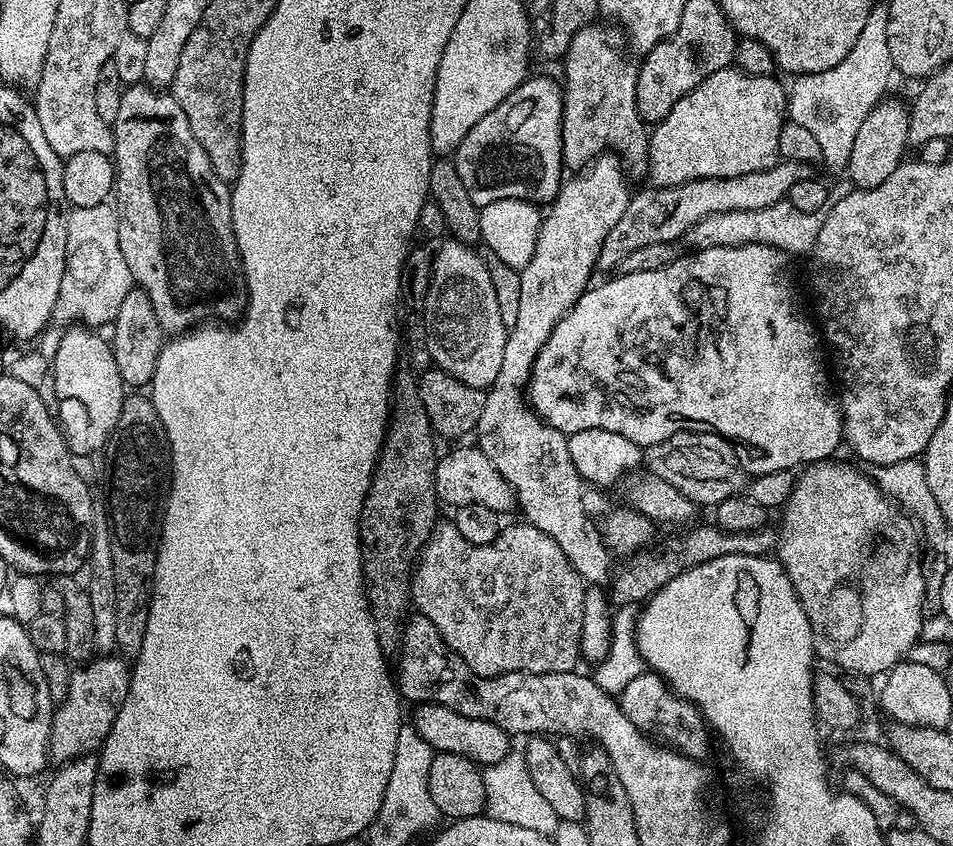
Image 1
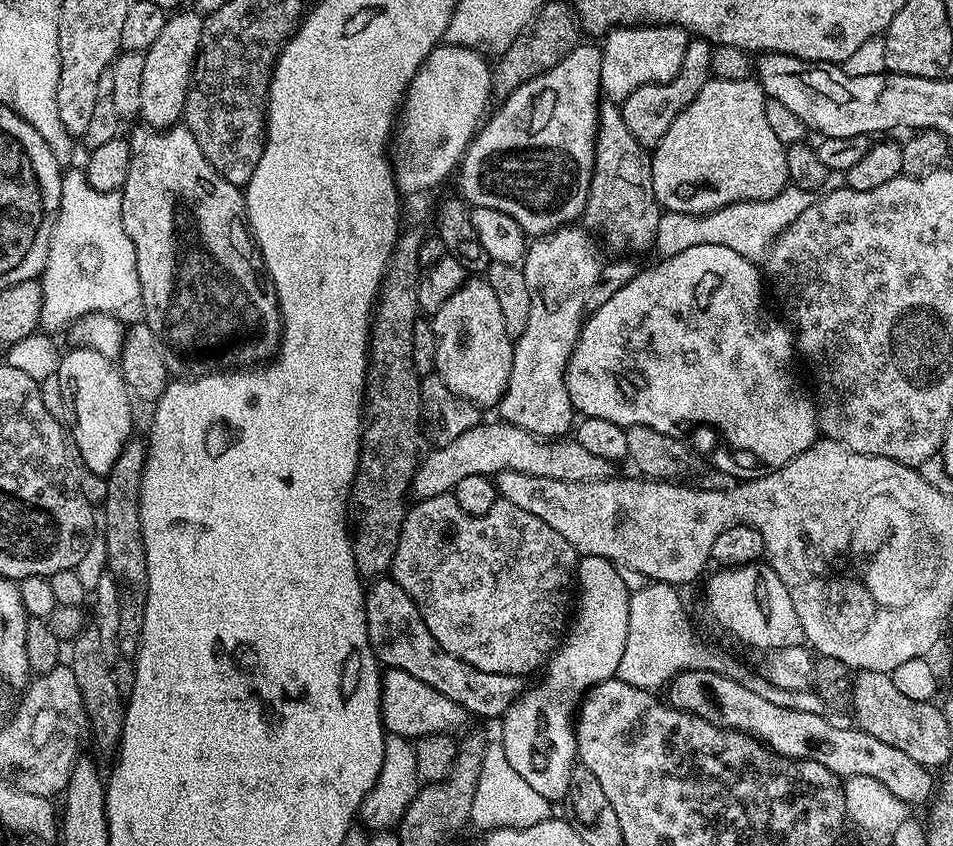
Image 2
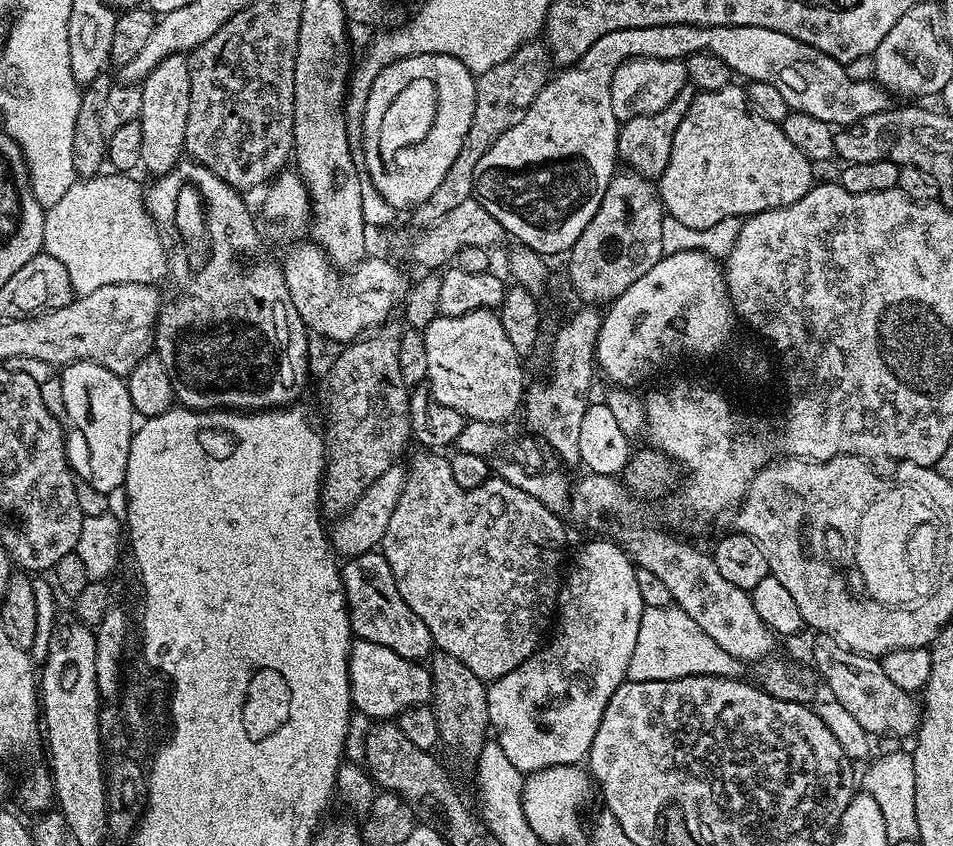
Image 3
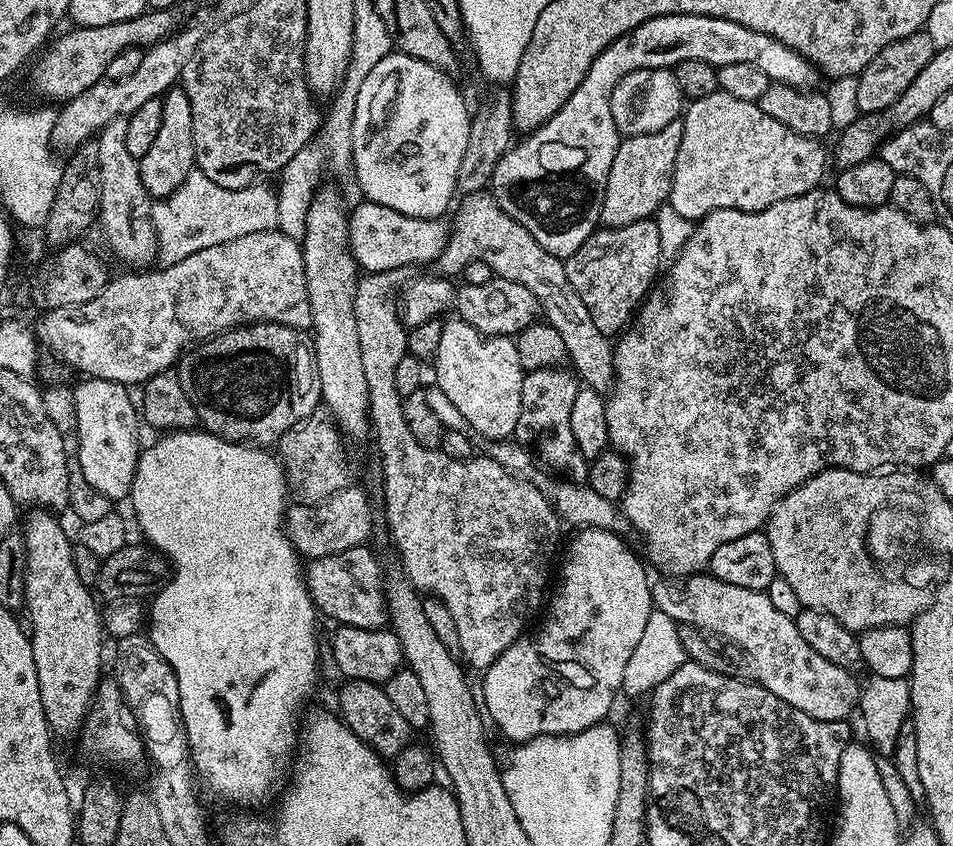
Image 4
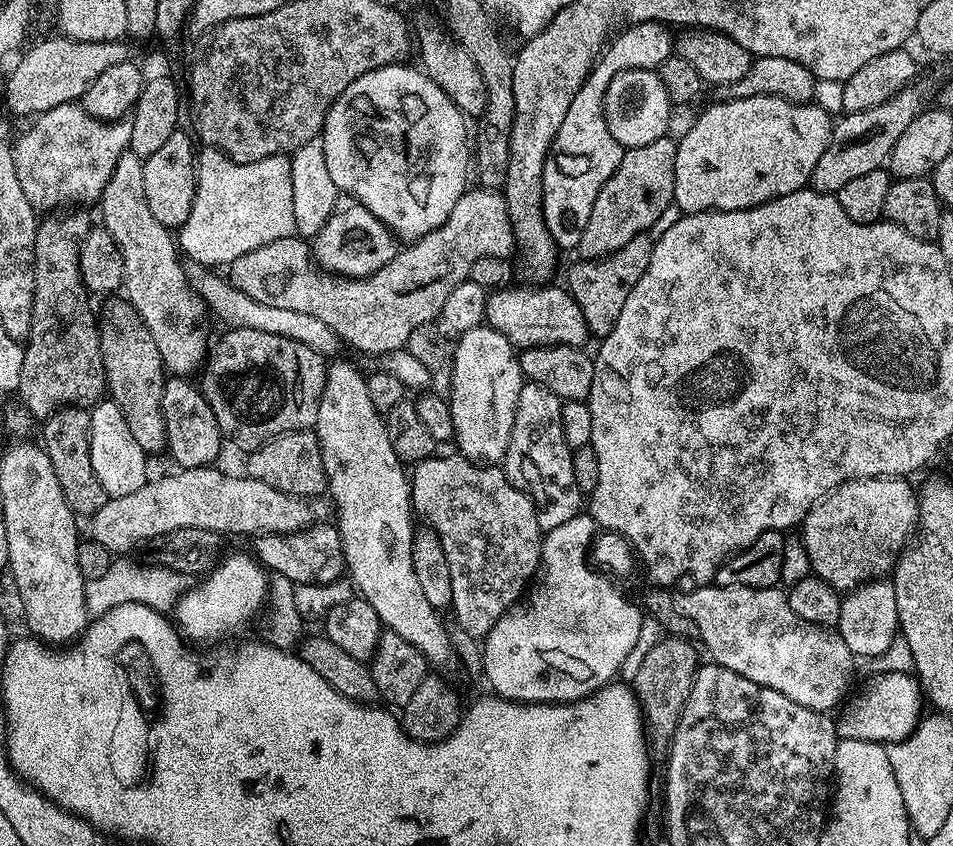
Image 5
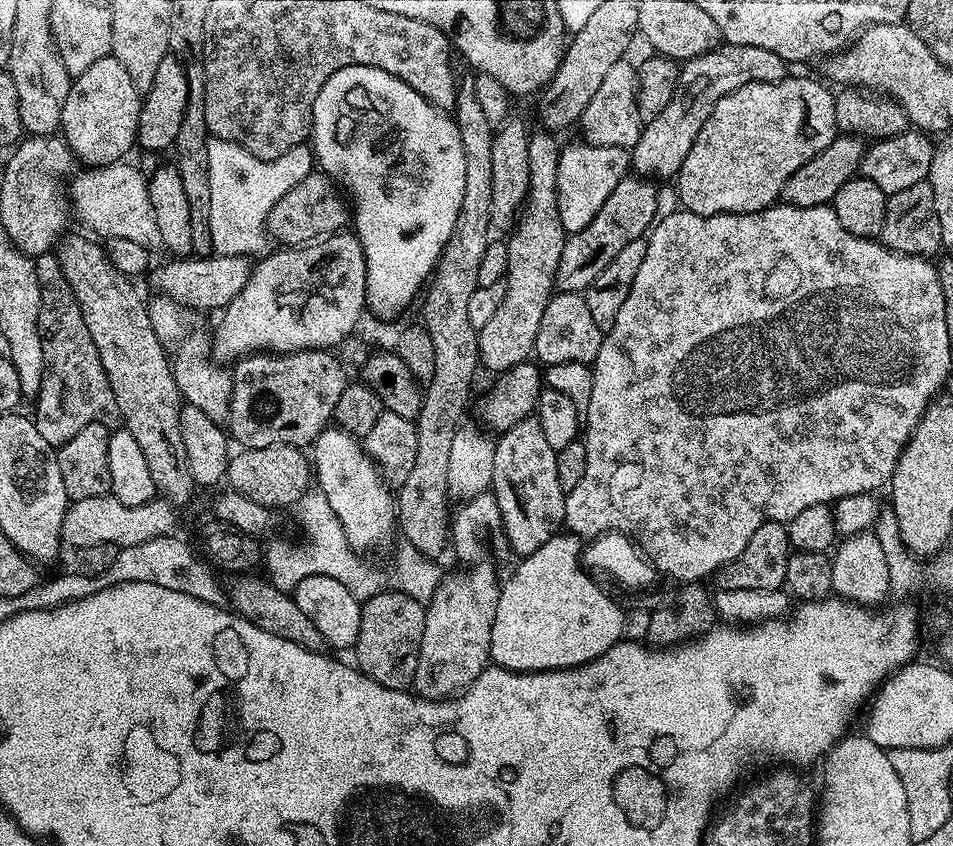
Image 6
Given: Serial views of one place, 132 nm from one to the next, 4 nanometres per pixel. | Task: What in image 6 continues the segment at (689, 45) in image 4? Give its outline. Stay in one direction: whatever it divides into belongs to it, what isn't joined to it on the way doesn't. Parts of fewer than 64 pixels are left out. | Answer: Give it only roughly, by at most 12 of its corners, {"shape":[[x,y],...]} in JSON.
{"shape":[[561,147],[558,218],[586,230],[630,172],[630,152]]}

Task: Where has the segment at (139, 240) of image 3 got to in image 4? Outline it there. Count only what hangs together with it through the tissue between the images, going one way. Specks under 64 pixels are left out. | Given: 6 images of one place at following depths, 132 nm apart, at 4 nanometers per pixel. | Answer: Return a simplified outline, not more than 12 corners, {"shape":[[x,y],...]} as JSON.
{"shape":[[198,170],[151,205],[159,263],[273,231],[276,195]]}

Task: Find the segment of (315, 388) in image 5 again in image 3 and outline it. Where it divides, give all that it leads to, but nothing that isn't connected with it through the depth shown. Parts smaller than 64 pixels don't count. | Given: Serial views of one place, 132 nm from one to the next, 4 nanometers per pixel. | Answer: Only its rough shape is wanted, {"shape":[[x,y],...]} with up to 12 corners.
{"shape":[[146,188],[180,236],[155,355],[183,407],[267,412],[308,336],[237,189]]}

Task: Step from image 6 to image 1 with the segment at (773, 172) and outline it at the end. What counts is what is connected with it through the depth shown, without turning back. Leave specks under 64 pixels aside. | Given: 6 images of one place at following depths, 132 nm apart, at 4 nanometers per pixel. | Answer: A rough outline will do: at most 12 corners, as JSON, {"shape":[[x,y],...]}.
{"shape":[[710,74],[651,129],[655,187],[774,167],[775,75]]}

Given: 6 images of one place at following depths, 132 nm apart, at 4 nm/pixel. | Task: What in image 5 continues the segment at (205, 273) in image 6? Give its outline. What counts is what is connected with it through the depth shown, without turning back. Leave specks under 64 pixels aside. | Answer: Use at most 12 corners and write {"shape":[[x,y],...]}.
{"shape":[[499,191],[382,270],[326,272],[307,239],[231,261],[240,292],[312,314],[388,358],[433,323],[477,258],[517,251]]}

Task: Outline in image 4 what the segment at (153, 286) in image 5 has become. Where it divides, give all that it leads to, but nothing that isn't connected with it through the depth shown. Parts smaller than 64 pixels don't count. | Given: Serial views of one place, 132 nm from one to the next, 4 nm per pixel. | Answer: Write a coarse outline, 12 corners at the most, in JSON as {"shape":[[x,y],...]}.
{"shape":[[119,116],[95,137],[98,228],[129,267],[157,259],[139,159]]}

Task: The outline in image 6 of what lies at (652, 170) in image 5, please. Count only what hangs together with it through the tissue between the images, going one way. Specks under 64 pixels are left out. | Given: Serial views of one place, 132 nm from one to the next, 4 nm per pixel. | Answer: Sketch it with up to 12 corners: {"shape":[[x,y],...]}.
{"shape":[[657,185],[614,186],[586,230],[565,239],[559,291],[587,292],[657,221]]}

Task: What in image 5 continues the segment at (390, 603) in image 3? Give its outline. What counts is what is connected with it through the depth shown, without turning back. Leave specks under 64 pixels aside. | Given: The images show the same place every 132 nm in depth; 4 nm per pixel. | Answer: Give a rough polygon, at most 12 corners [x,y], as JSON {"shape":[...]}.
{"shape":[[335,527],[255,537],[254,555],[295,586],[346,572]]}

